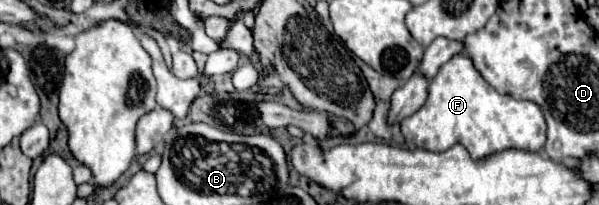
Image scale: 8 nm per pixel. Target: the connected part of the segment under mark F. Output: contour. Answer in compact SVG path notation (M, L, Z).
M454 55L446 65L440 67L436 77L428 85L428 99L426 103L408 119L400 123L400 131L406 139L406 143L412 143L426 151L446 151L454 143L462 143L476 159L482 159L484 155L492 155L492 151L504 151L504 147L524 147L524 151L540 151L544 147L546 139L546 127L544 127L544 115L540 107L532 101L518 101L510 95L496 93L482 75L474 69L472 61L466 55Z

